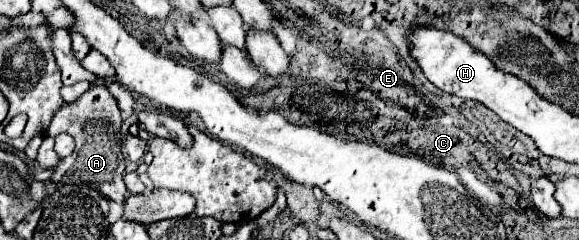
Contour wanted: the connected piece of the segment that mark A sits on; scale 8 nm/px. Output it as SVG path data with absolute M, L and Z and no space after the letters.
M93 85L87 93L83 93L75 103L63 105L51 121L79 121L79 139L73 151L73 159L61 159L59 167L53 169L53 183L73 183L73 185L89 185L103 193L107 199L125 203L127 189L123 183L125 173L125 157L121 153L121 113L117 101L107 91L107 87Z

